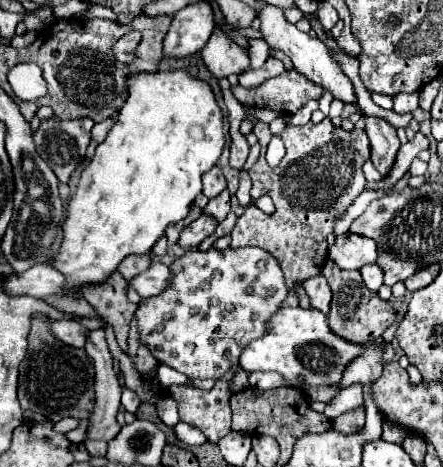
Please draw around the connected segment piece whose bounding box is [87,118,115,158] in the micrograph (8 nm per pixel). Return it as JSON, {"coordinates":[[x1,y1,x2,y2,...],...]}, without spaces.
{"coordinates":[[109,118,109,120,93,126,93,130,91,130,91,144,89,144,89,148,87,148,87,158,93,158,95,148,107,138,107,132,113,128,113,124,115,124,115,120]]}

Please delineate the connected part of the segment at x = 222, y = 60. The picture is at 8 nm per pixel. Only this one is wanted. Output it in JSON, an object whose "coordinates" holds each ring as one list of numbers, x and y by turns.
{"coordinates":[[221,28,213,30,213,36,201,50,205,66,215,78,227,78,231,74,243,74,251,68,249,48,233,42]]}

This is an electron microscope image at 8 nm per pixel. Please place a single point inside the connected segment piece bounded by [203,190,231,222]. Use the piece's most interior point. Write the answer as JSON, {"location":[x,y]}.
{"location":[219,206]}

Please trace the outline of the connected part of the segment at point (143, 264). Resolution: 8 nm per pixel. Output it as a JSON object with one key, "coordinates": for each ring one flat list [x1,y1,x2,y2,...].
{"coordinates":[[137,254,137,256,127,256,121,264,119,264,119,272,125,280,131,280,137,272,143,272,145,268,149,268,151,258,147,254]]}

